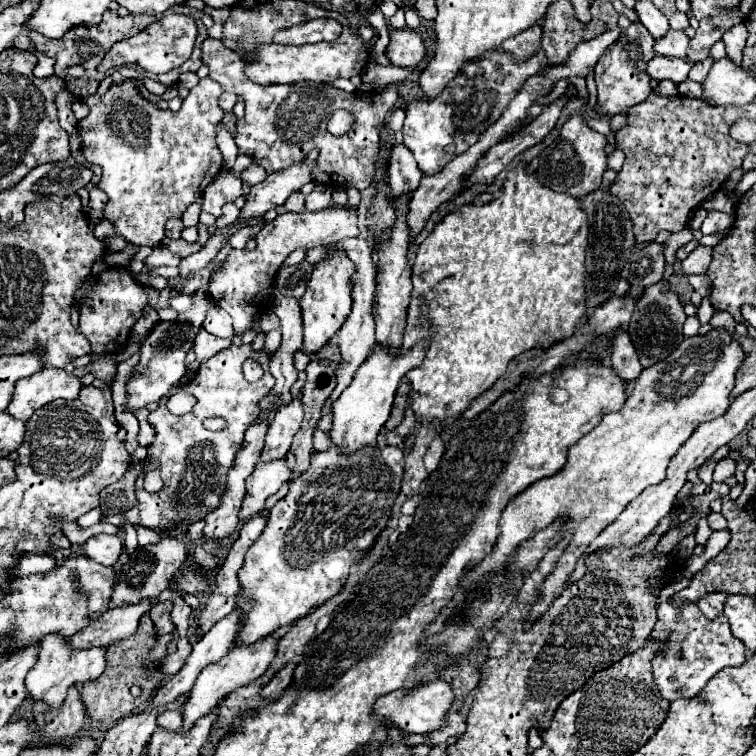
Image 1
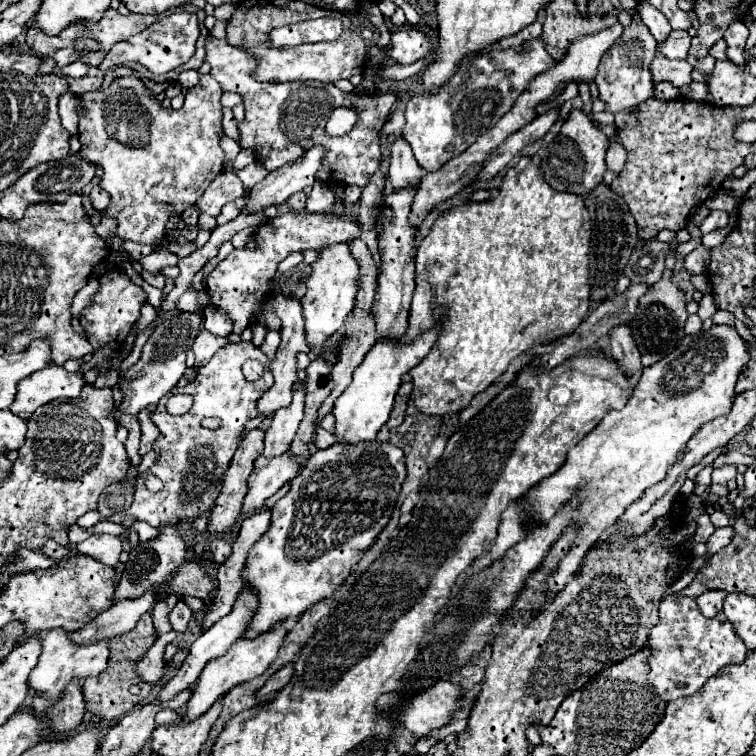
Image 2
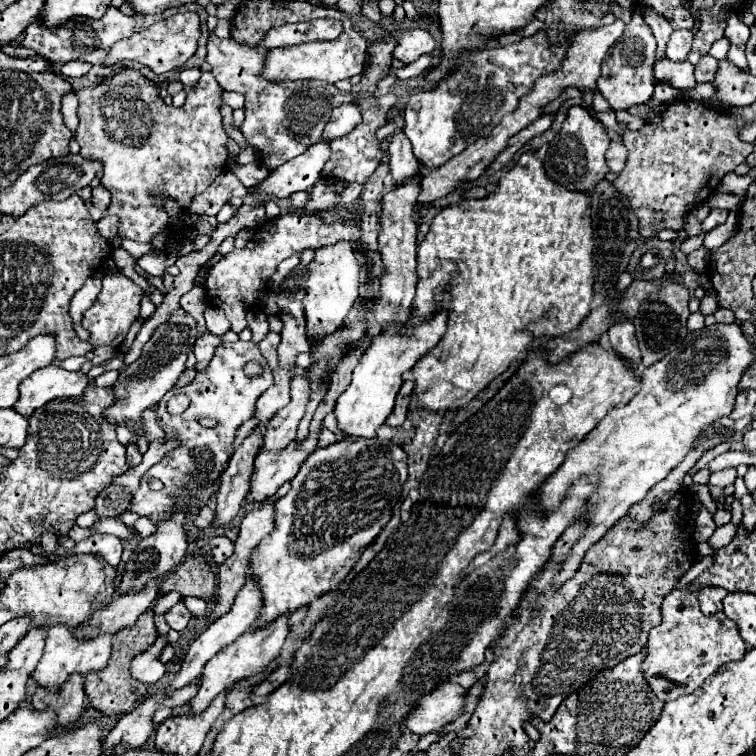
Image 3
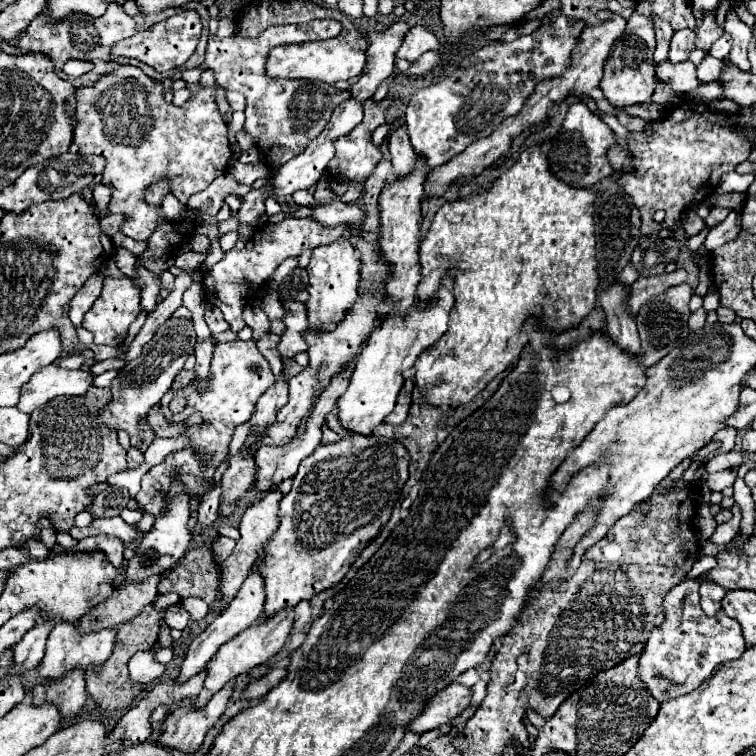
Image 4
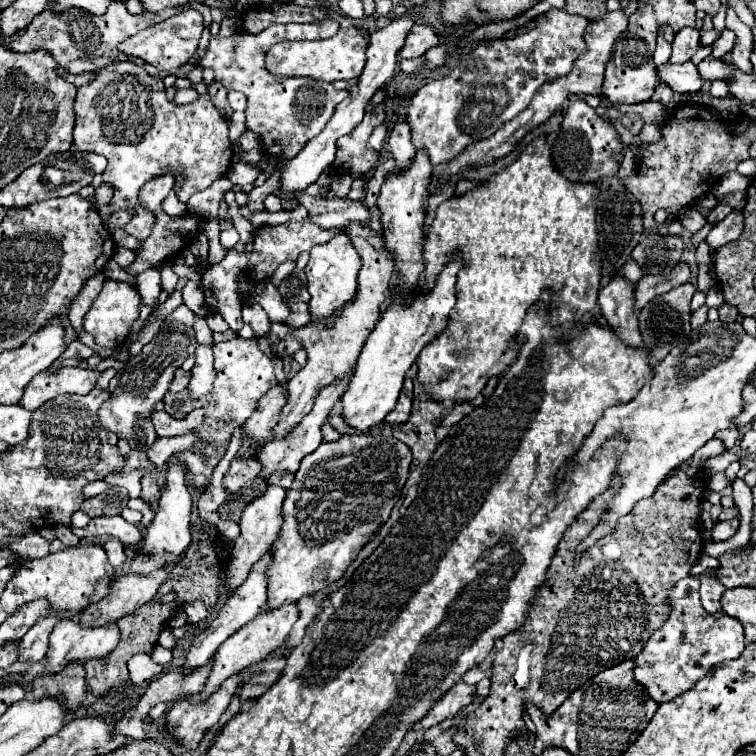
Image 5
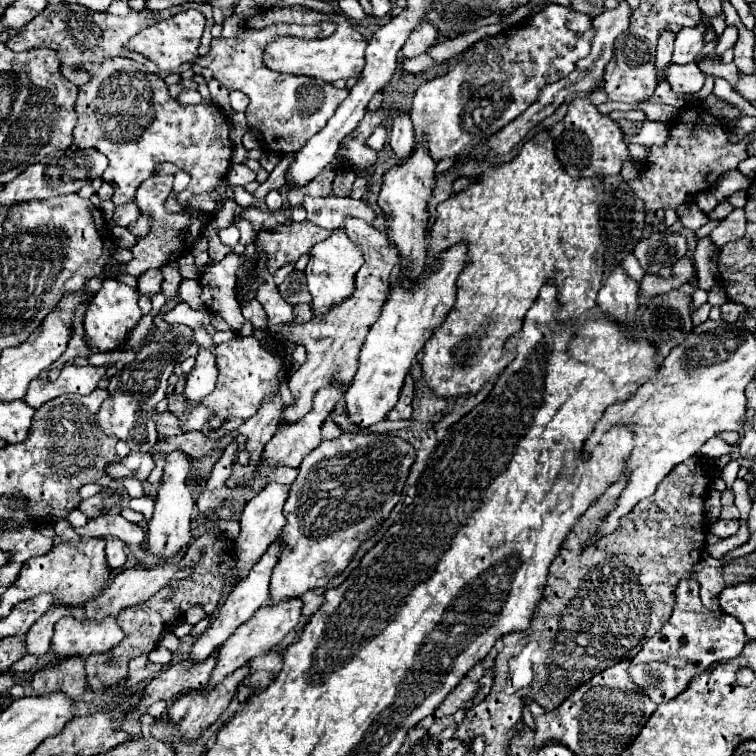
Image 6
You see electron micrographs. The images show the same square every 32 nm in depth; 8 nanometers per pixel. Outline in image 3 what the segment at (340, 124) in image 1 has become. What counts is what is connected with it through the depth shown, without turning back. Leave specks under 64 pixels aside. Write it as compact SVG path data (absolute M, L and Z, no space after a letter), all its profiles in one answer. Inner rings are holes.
M342 104L332 110L332 116L324 128L324 138L332 140L332 138L346 136L348 132L354 130L354 126L360 120L362 120L362 116L360 116L360 108L356 104Z

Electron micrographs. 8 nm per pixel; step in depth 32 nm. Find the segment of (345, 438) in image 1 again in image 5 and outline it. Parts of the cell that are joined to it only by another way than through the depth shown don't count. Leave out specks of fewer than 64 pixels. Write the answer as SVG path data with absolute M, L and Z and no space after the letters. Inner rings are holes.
M450 260L444 266L444 272L436 280L436 288L428 294L414 296L414 302L410 306L402 306L400 298L394 298L394 304L380 316L376 328L370 332L358 362L356 372L350 378L350 386L340 398L342 402L342 418L348 426L352 426L358 432L370 432L376 424L380 424L386 414L392 412L396 406L398 394L404 384L406 370L416 362L418 354L426 344L430 344L448 324L448 314L454 308L454 284L456 274L460 270L460 260Z

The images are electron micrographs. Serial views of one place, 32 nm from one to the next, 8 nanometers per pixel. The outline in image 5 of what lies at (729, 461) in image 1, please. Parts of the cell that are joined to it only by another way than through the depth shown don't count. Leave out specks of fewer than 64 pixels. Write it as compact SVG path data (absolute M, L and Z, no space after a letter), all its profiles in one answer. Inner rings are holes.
M718 472L718 474L710 474L708 476L708 482L706 482L706 486L710 488L710 490L714 490L714 492L722 492L726 486L730 486L732 484L732 480L726 476L726 472Z

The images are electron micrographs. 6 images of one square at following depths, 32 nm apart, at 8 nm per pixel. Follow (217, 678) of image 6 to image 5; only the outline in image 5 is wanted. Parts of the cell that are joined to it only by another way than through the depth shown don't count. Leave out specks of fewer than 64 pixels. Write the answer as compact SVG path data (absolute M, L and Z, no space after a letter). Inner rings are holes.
M286 604L284 608L276 608L276 612L260 612L260 616L256 616L256 620L252 624L246 624L242 628L242 632L236 632L236 636L230 636L216 652L216 656L212 658L212 670L210 676L204 684L204 690L200 692L200 702L206 702L220 686L224 680L228 680L230 676L250 668L256 662L262 662L266 656L270 656L276 648L280 648L286 640L286 636L290 634L294 622L298 620L298 610L296 604Z

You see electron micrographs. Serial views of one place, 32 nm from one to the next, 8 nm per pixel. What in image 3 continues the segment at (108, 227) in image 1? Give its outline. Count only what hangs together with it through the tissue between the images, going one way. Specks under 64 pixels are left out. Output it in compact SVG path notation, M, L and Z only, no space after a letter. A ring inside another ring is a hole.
M104 216L98 224L96 224L96 228L98 228L98 232L106 238L106 240L112 240L114 236L116 236L116 232L118 232L118 220L116 220L116 216Z

